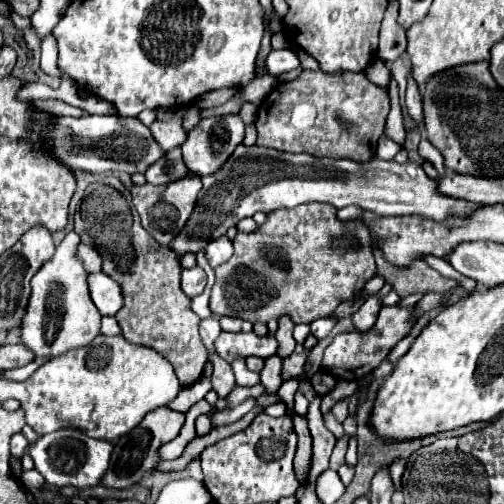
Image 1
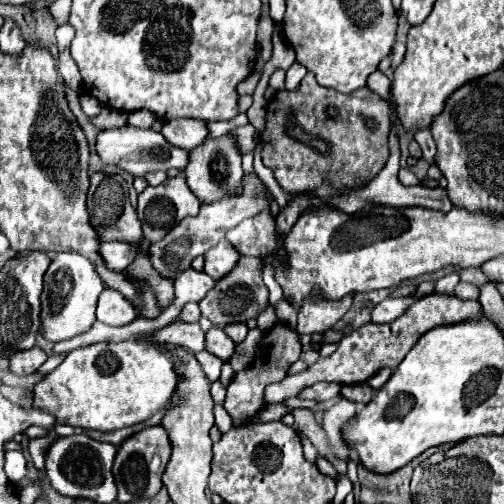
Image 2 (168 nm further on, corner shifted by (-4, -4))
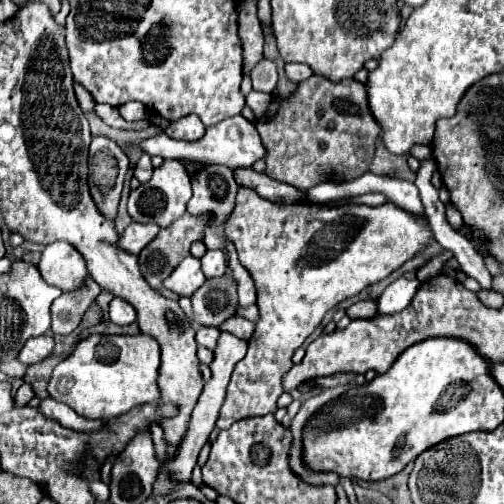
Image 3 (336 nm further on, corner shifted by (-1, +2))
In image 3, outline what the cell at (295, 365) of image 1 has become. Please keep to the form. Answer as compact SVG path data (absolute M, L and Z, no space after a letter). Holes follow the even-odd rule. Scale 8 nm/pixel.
M369 299L369 301L359 301L355 305L351 305L347 309L347 317L349 319L359 319L359 317L373 317L377 313L377 301Z

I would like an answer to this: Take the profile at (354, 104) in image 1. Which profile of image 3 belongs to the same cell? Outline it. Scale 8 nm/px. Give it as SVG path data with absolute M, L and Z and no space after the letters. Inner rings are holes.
M313 75L307 81L299 83L297 91L289 99L279 99L279 113L275 119L259 119L257 121L257 131L263 139L263 145L267 147L265 155L265 173L281 183L289 183L301 191L329 181L333 175L341 175L343 179L351 181L359 175L363 175L373 159L375 147L373 143L379 139L379 125L369 113L369 103L367 103L367 89L363 83L355 79L345 79L345 81L331 81L321 75Z

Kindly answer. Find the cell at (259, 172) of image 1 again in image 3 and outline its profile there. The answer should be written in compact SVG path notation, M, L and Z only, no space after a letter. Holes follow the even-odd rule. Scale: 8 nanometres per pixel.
M185 217L177 219L169 229L161 229L159 235L139 253L139 269L143 279L153 287L161 287L165 277L175 269L175 265L189 255L193 241L201 241L201 225L207 217Z

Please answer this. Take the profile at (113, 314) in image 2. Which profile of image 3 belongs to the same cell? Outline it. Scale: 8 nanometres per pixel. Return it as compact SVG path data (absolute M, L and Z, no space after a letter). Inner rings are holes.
M113 297L109 303L109 319L115 325L131 325L131 323L135 323L137 313L135 313L133 305L129 305L125 299Z

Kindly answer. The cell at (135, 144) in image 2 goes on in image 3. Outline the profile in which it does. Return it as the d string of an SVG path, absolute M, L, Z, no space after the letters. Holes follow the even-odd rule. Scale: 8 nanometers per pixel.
M243 115L229 117L213 127L207 127L207 133L201 141L191 143L191 141L173 141L165 133L155 135L147 141L143 141L143 151L149 155L161 155L163 159L183 159L183 161L197 161L197 163L217 163L217 165L227 165L231 169L235 167L251 167L255 161L265 157L265 147L263 141L251 121L247 121Z

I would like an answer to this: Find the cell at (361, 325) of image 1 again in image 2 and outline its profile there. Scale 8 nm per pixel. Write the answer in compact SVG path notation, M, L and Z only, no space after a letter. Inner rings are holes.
M398 297L398 299L384 299L372 309L372 323L390 323L398 315L402 315L414 301L410 297Z

